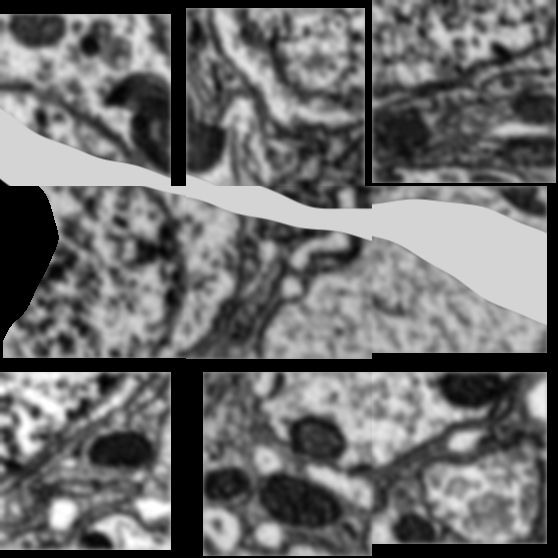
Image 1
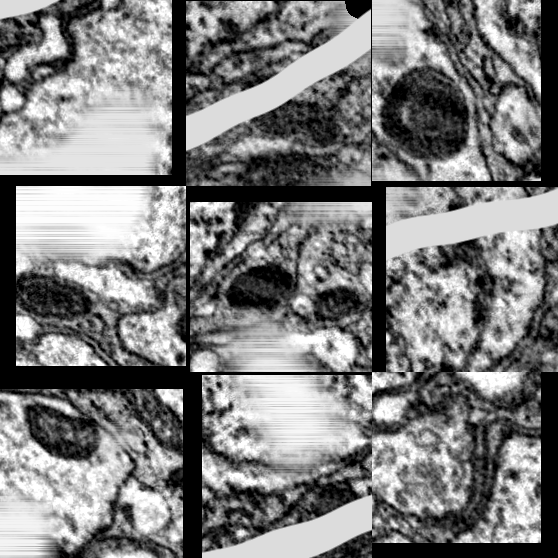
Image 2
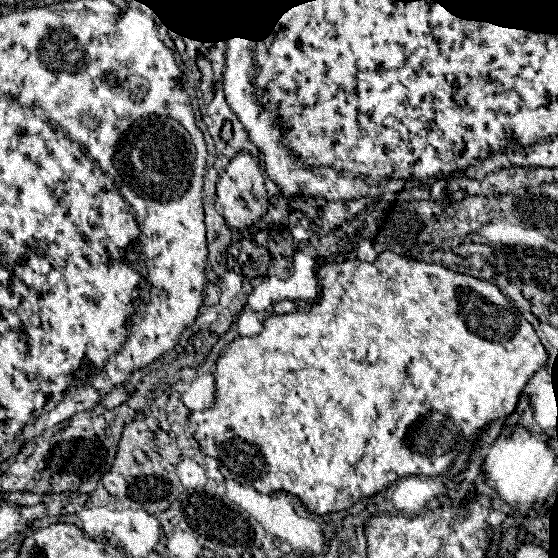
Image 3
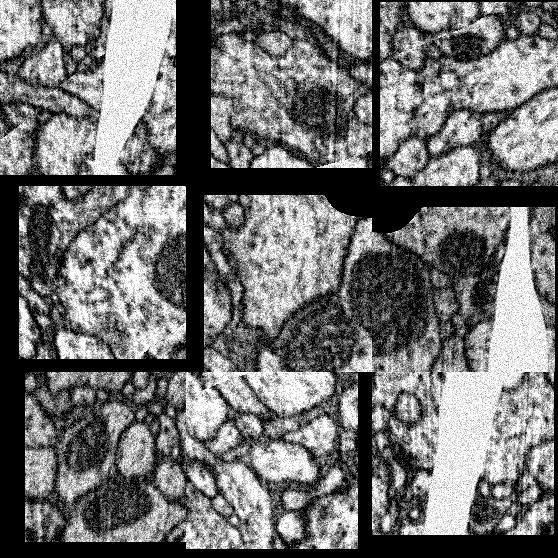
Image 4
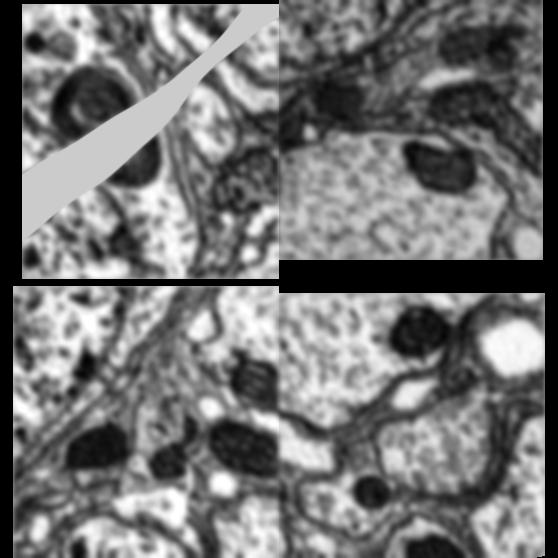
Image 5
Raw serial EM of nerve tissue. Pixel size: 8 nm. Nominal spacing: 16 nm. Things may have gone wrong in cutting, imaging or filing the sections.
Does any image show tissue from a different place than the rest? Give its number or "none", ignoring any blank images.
4

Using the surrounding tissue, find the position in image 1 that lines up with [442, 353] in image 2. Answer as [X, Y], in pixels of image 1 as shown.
[129, 346]

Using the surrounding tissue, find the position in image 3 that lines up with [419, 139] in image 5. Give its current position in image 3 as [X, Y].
[473, 286]

